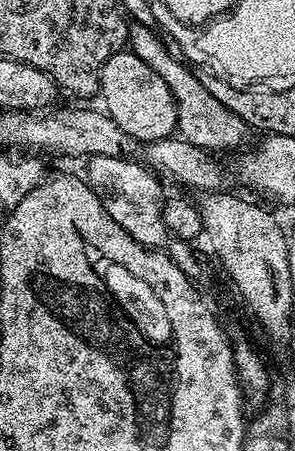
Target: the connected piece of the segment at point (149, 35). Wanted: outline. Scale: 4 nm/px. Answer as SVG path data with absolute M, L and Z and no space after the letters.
M133 22L128 28L127 46L138 57L142 57L142 61L146 61L146 65L150 65L150 69L154 69L158 77L162 77L162 81L166 81L166 89L170 89L178 109L176 131L179 138L209 153L236 153L249 142L247 139L248 135L250 136L250 128L246 121L242 121L242 117L236 116L235 113L230 113L230 109L226 109L226 105L222 105L222 101L218 101L218 97L214 97L210 89L202 85L200 75L183 58L177 57L173 48L151 26Z

